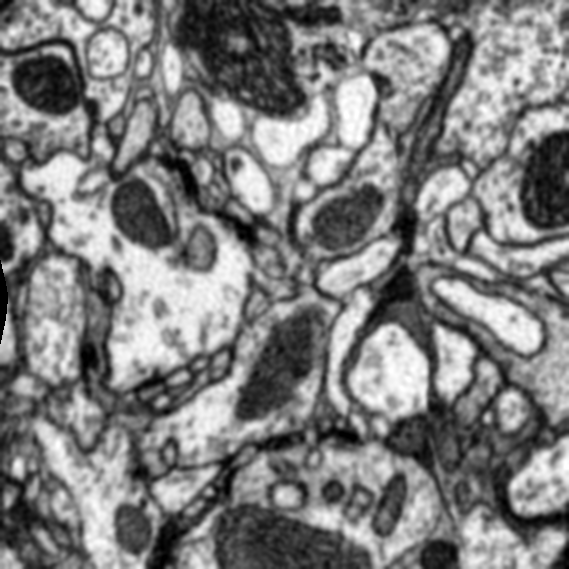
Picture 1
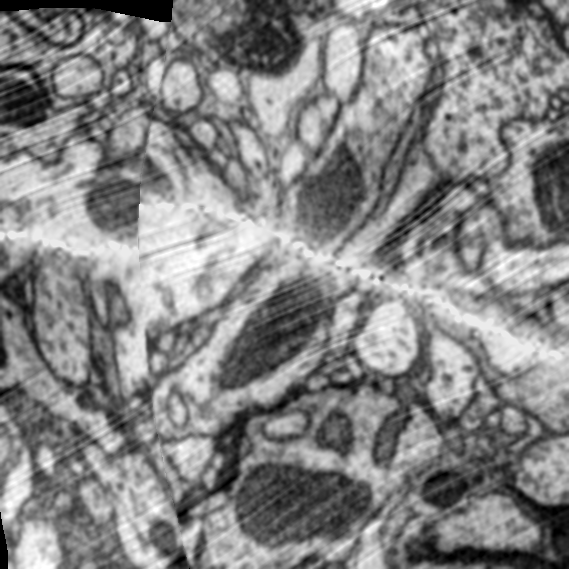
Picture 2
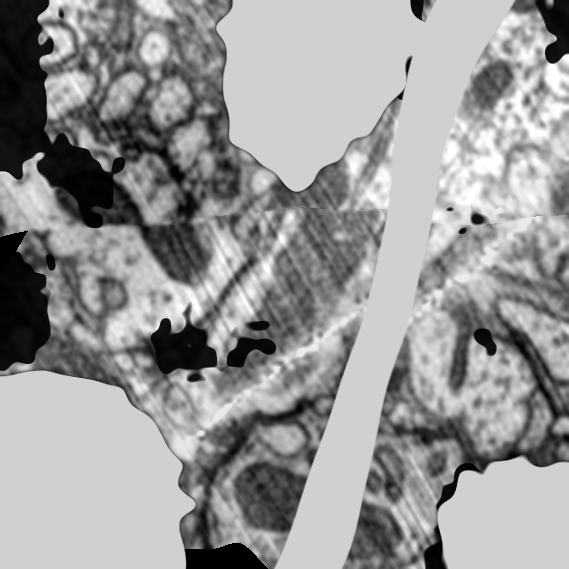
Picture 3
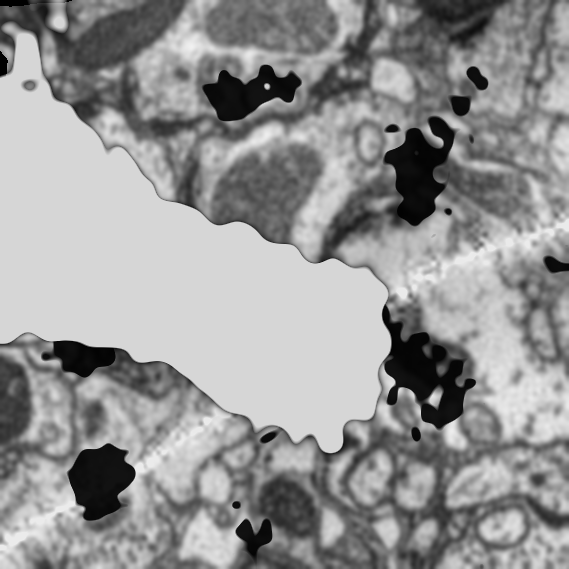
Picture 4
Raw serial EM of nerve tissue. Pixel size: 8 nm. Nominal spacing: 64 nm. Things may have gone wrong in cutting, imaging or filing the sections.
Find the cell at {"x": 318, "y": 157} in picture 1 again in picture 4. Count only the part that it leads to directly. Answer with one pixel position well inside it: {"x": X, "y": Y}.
{"x": 236, "y": 458}

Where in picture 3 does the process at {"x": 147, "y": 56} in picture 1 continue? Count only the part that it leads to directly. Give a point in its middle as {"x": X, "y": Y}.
{"x": 92, "y": 55}

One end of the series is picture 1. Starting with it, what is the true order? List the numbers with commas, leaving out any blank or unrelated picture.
1, 2, 3, 4

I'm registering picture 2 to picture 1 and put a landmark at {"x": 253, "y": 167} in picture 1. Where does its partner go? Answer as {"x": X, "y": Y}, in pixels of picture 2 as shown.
{"x": 251, "y": 132}

